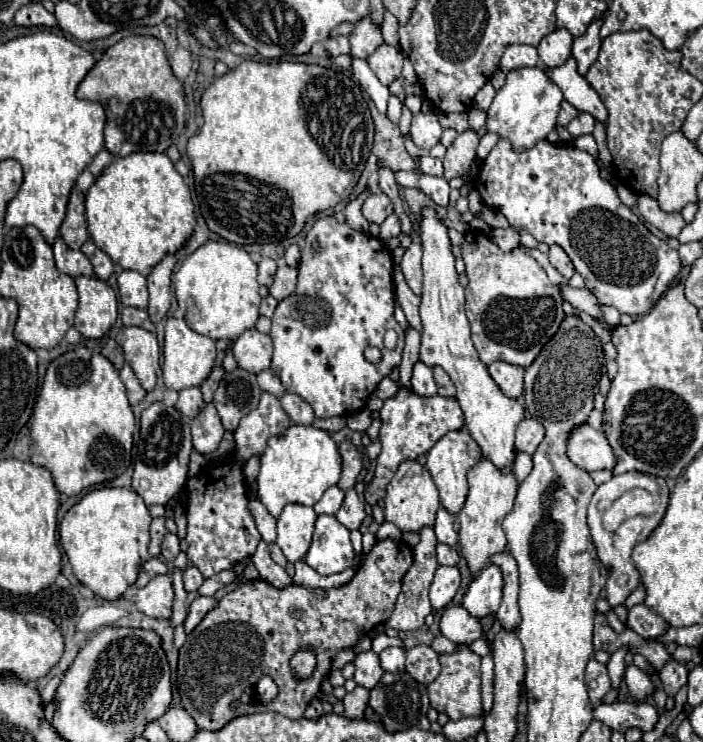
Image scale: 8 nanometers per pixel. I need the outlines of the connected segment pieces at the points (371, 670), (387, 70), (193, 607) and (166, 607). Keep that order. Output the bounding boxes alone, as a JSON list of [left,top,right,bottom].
[[354,651,382,689],[366,43,404,85],[184,597,218,633],[136,575,174,619]]

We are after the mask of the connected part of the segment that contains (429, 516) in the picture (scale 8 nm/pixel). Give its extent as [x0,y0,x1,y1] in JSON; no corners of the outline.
[384,461,440,531]

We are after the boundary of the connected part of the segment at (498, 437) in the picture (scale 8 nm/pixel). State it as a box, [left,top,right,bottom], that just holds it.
[420,209,524,471]

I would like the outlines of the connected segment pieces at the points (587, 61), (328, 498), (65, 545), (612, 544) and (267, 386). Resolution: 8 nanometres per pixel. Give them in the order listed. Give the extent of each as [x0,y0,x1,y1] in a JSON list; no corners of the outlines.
[[572,19,602,75],[314,485,344,515],[60,487,150,601],[588,471,668,607],[258,369,286,397]]

